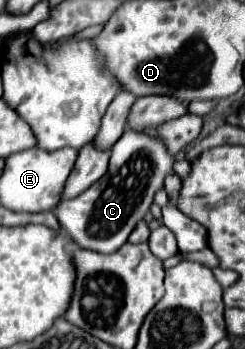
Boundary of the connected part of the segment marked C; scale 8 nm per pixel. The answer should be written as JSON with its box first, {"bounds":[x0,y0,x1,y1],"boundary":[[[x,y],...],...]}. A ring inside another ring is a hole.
{"bounds":[53,129,175,253],"boundary":[[[127,129],[111,147],[109,169],[103,179],[93,183],[81,195],[61,201],[53,213],[57,215],[61,229],[69,233],[79,247],[97,253],[111,253],[121,247],[135,225],[145,219],[155,193],[161,191],[165,187],[165,179],[175,173],[173,163],[175,157],[167,151],[167,145],[159,135],[151,135],[149,129]]]}

